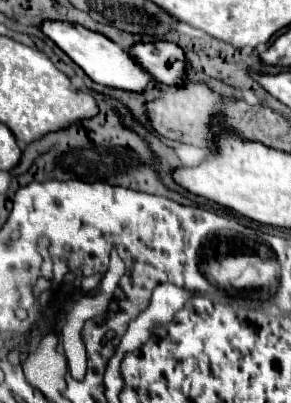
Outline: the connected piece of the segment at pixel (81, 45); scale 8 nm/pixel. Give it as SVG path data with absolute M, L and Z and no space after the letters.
M44 20L40 24L40 30L56 42L58 48L62 48L94 82L110 86L110 88L120 88L120 90L132 90L132 92L142 92L146 90L146 82L152 78L150 74L146 74L136 62L134 58L122 50L116 42L108 40L104 34L92 32L80 24L72 24L72 22L54 22L54 20Z

